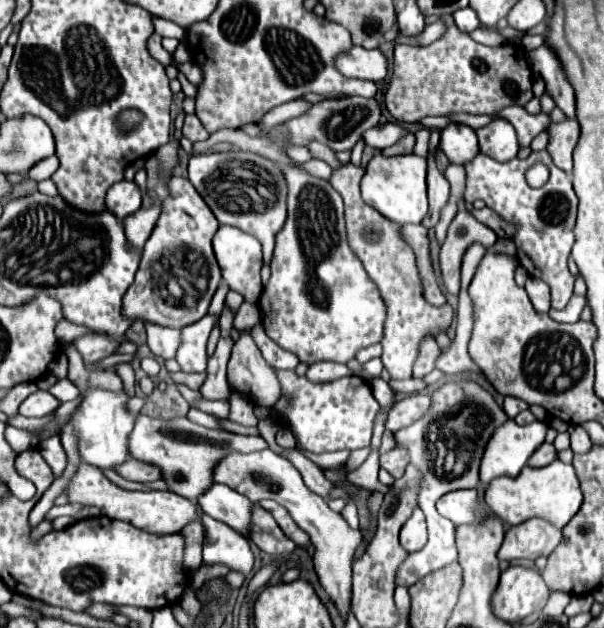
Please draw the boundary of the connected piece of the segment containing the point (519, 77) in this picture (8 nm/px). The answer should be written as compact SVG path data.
M443 17L447 33L427 45L395 45L393 75L385 95L389 113L401 123L419 123L427 115L491 115L509 105L523 107L533 99L531 69L525 51L517 45L487 47L473 41L467 33L453 25L453 17Z

